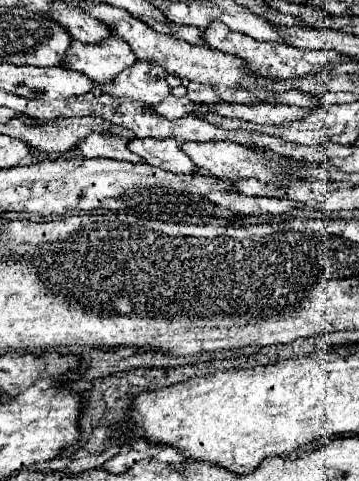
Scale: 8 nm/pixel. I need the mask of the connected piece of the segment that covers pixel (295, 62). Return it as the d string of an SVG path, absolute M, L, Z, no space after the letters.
M211 23L211 27L205 29L203 37L205 37L207 47L217 49L225 55L235 55L235 57L247 59L249 67L255 67L255 71L265 71L265 75L279 77L279 79L305 77L309 73L323 71L323 67L327 67L327 63L335 63L335 59L339 59L339 55L335 51L303 51L303 49L283 45L283 43L259 43L259 41L251 39L249 35L239 35L235 31L229 31L227 27L223 27L223 23Z

